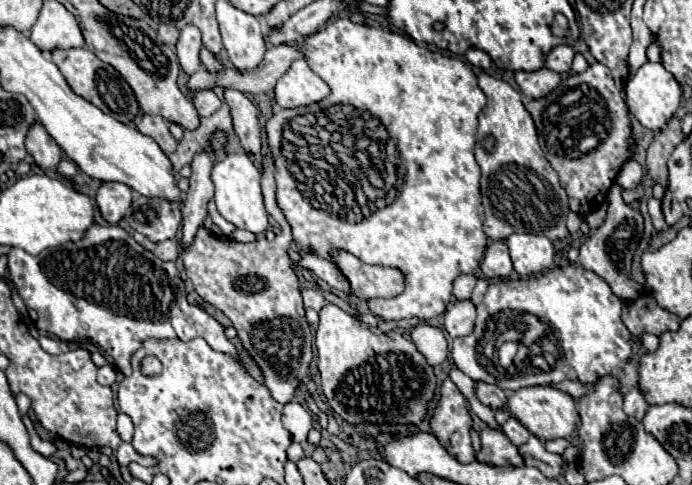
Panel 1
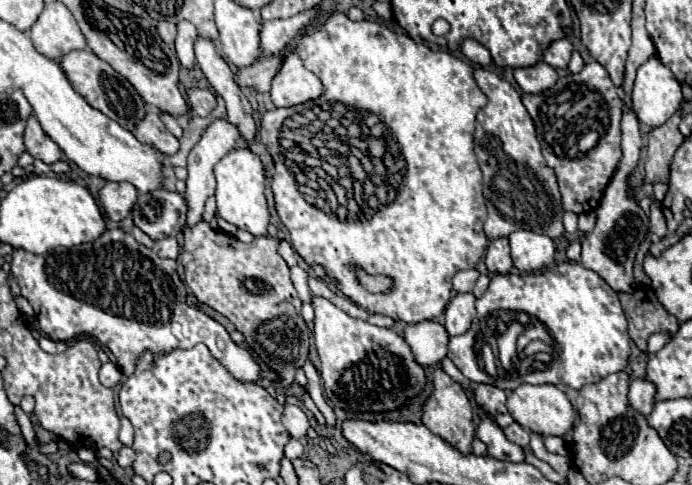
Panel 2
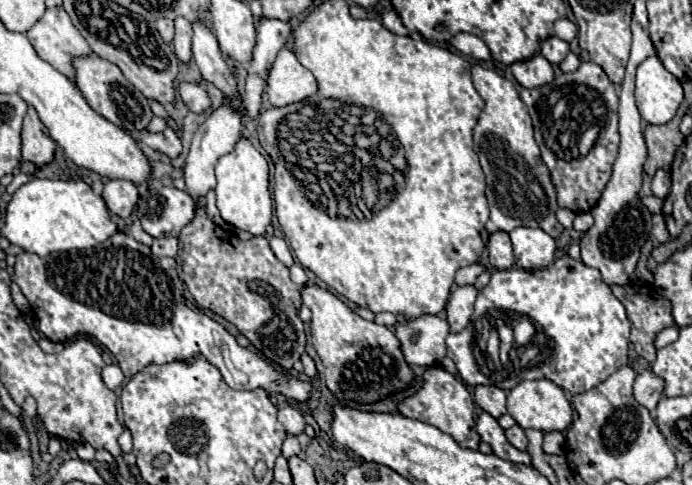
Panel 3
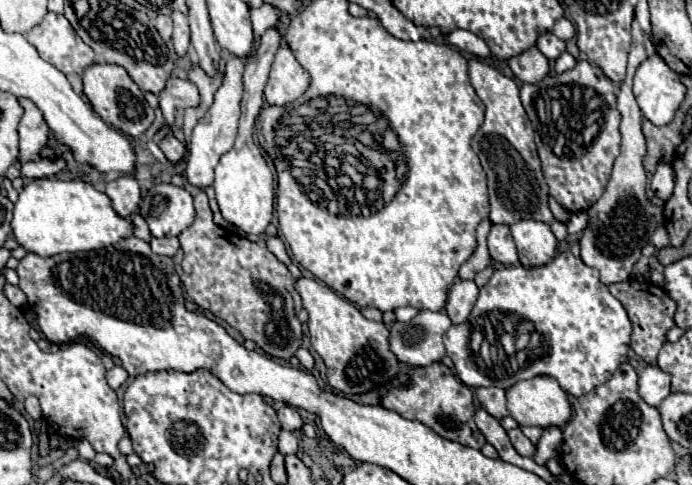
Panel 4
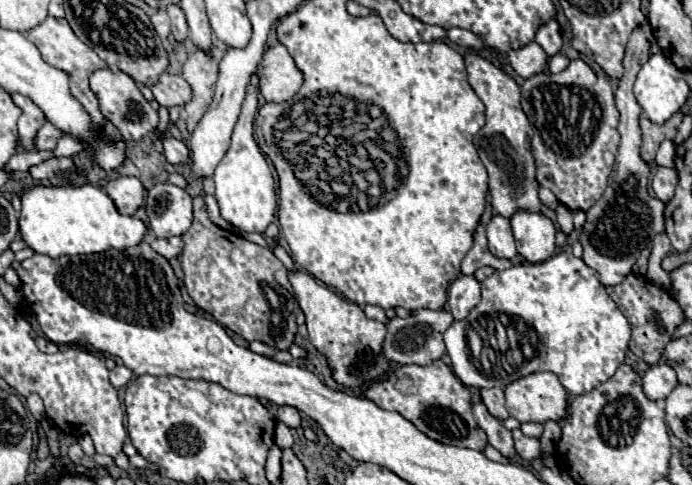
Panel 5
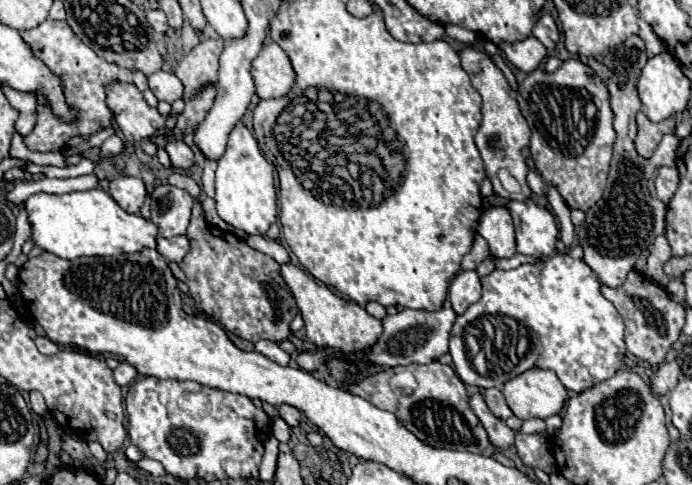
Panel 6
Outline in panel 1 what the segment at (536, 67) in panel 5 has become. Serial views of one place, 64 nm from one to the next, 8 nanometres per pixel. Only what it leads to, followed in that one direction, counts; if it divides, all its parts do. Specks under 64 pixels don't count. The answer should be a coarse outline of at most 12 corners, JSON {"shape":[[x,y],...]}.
{"shape":[[548,68],[516,72],[526,98],[544,98],[560,84]]}

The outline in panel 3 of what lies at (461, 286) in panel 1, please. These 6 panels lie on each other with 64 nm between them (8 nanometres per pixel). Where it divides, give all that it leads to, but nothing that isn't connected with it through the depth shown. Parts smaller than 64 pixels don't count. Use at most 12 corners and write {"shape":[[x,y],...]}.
{"shape":[[476,262],[460,268],[454,282],[458,286],[474,284],[484,268]]}

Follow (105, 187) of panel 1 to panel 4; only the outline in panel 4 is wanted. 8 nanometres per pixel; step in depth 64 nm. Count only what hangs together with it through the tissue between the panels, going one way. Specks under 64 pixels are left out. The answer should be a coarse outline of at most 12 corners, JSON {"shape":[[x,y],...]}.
{"shape":[[134,176],[106,184],[106,196],[118,216],[130,218],[140,204]]}

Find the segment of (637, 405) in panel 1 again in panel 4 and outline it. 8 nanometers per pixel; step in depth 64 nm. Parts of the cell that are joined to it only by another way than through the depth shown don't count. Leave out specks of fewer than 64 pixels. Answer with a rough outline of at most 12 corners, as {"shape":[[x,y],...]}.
{"shape":[[646,366],[638,378],[638,394],[658,406],[670,394],[670,376]]}

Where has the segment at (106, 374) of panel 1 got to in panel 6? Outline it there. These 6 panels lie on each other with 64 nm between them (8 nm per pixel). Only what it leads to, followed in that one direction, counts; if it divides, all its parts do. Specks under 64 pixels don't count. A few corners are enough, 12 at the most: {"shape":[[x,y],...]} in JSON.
{"shape":[[120,362],[114,368],[114,382],[128,386],[138,374],[136,368]]}

